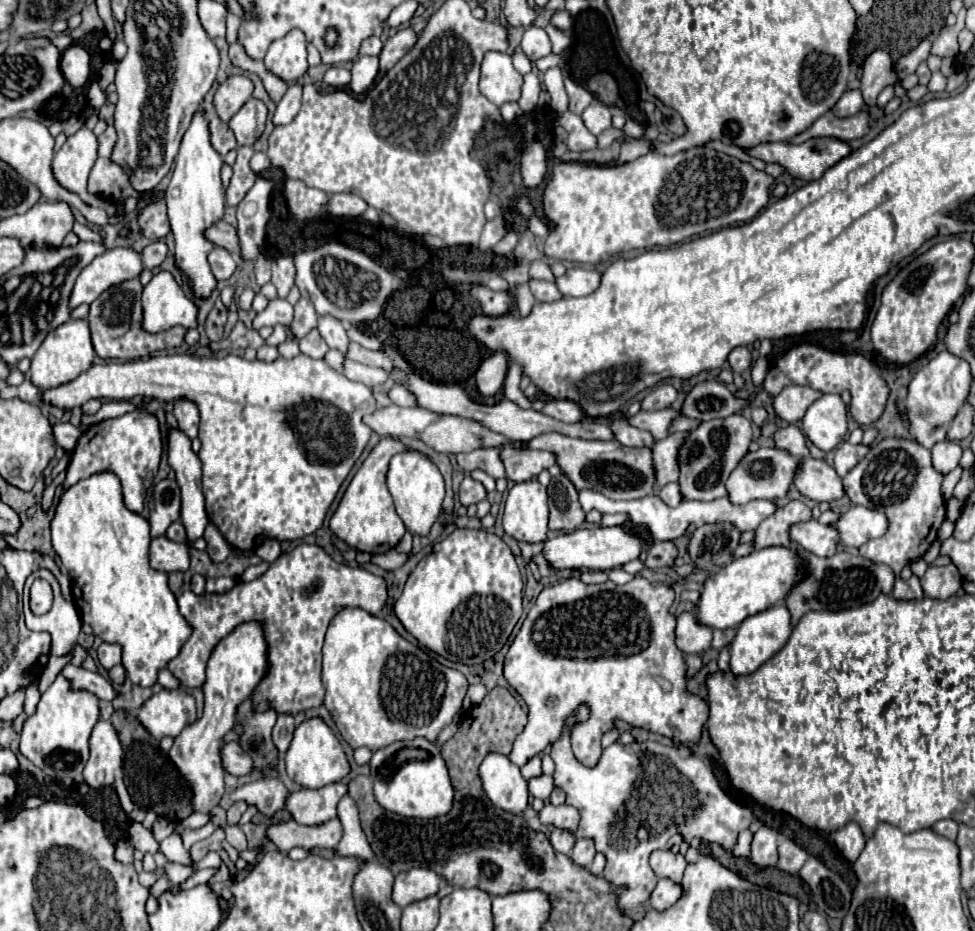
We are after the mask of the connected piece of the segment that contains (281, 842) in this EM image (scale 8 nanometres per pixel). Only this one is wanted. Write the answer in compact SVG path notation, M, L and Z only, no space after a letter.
M332 818L324 824L304 826L294 820L284 820L268 826L266 840L272 842L280 852L288 854L292 848L336 848L342 838L342 824L338 818Z

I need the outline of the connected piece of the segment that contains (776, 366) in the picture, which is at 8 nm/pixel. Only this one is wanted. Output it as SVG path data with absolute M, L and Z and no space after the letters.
M808 343L790 348L770 366L766 380L762 384L762 390L772 396L778 396L780 390L786 388L788 384L808 384L810 388L822 390L822 392L848 390L852 394L852 412L850 414L862 426L870 426L882 416L886 402L888 402L888 394L890 394L886 380L880 376L880 370L872 360L864 358L860 353L832 352Z

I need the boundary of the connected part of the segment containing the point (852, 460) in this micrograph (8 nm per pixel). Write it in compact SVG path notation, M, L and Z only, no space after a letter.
M842 442L836 448L836 456L834 456L834 470L838 472L838 476L844 476L848 470L852 470L868 452L868 446L858 444L852 446L850 442Z

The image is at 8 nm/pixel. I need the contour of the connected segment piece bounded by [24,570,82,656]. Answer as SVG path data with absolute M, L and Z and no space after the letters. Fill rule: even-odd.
M42 570L42 574L32 574L27 578L24 585L24 618L26 618L26 628L34 632L50 632L54 656L62 656L74 650L76 638L80 634L80 626L82 626L80 612L72 602L62 598L60 586L48 570ZM36 578L50 582L50 586L54 588L54 606L44 616L34 616L28 608L28 590Z

